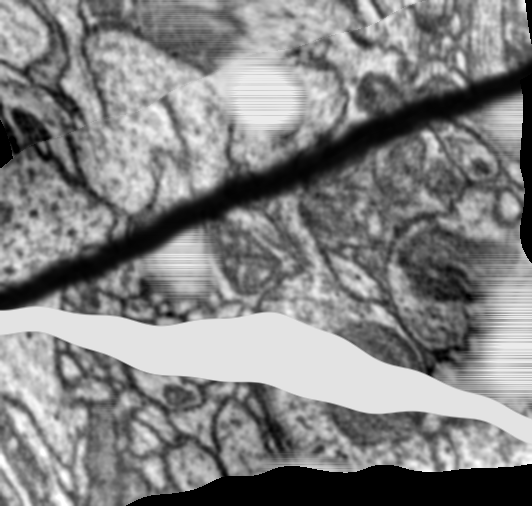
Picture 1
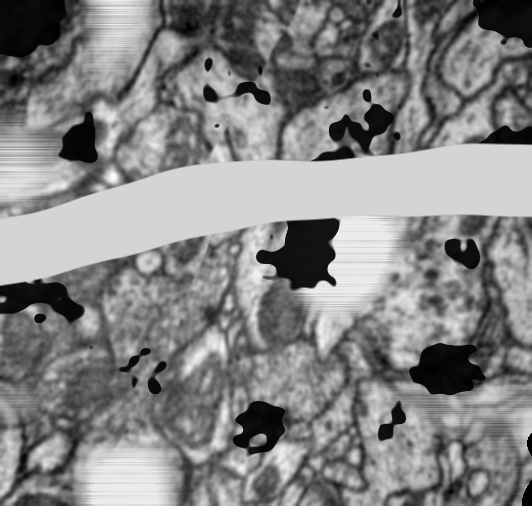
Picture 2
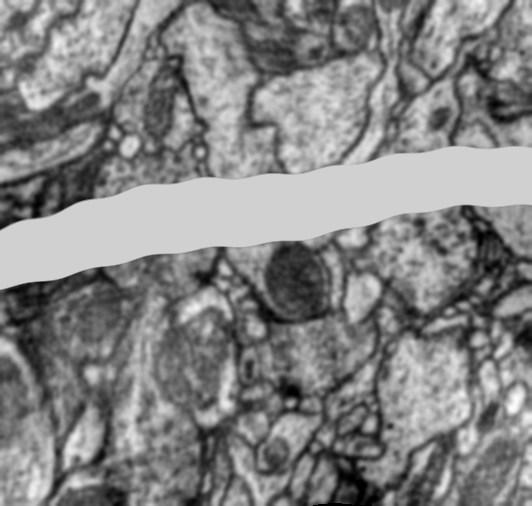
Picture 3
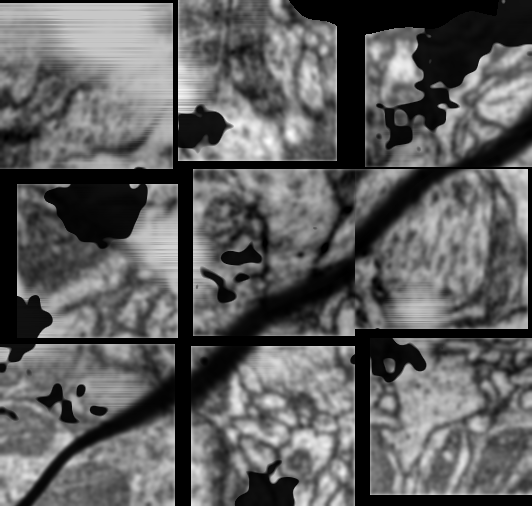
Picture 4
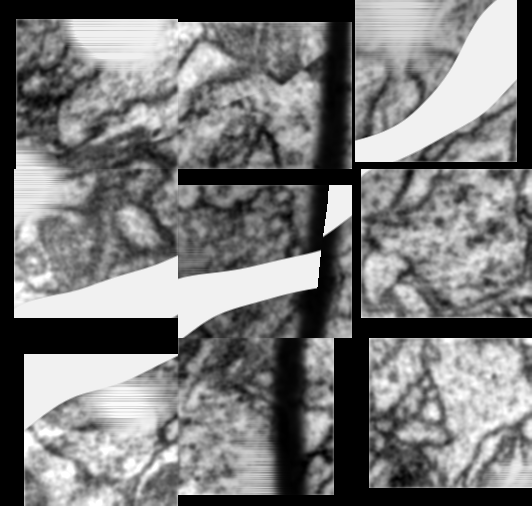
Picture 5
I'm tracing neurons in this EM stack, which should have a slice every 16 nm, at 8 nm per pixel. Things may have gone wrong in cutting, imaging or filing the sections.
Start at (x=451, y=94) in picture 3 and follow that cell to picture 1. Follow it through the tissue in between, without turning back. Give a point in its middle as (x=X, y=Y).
(x=36, y=226)

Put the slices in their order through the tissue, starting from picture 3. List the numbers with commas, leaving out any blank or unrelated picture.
3, 2, 5, 4, 1

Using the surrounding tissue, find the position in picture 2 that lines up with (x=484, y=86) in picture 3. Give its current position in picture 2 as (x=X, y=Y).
(x=522, y=115)

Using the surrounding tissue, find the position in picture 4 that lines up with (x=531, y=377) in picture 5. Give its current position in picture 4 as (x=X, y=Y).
(x=482, y=385)

